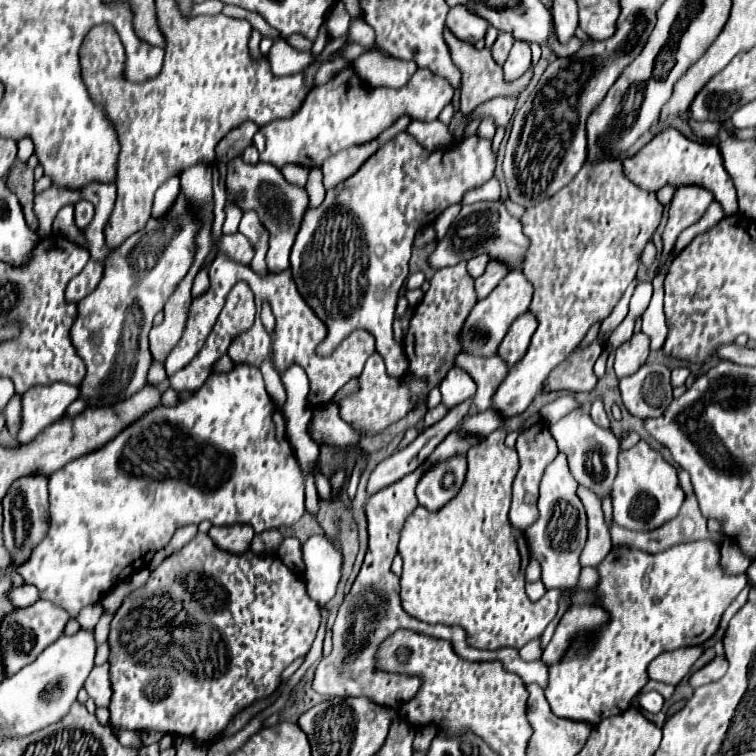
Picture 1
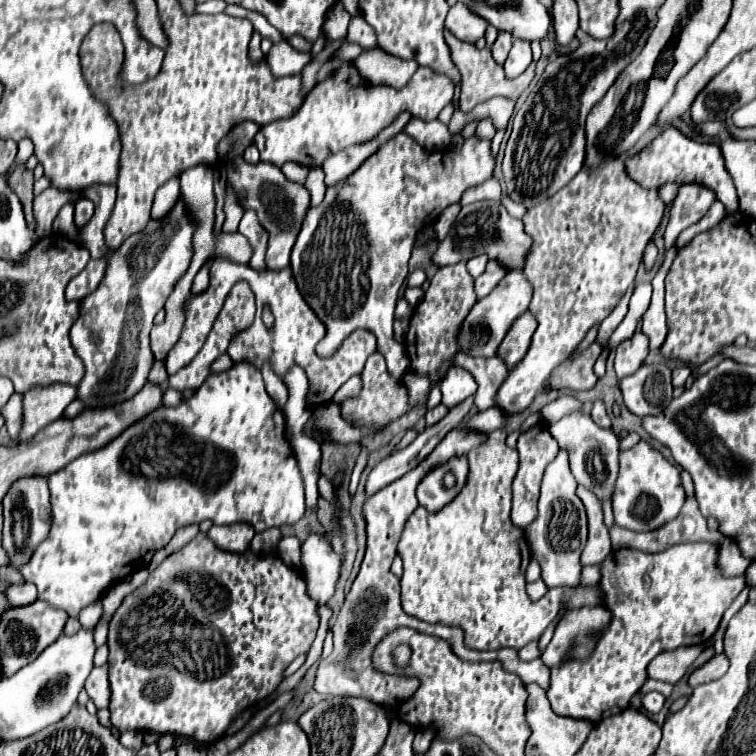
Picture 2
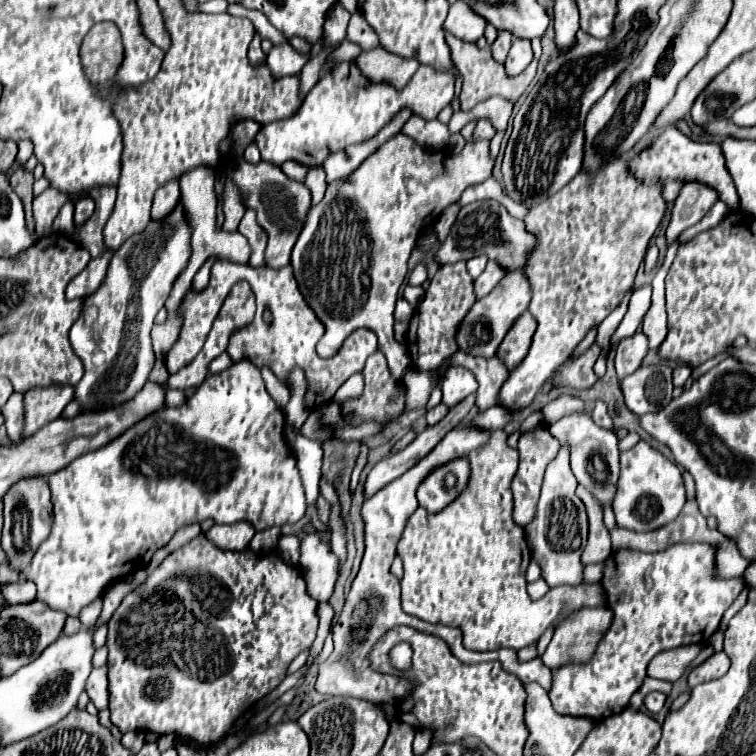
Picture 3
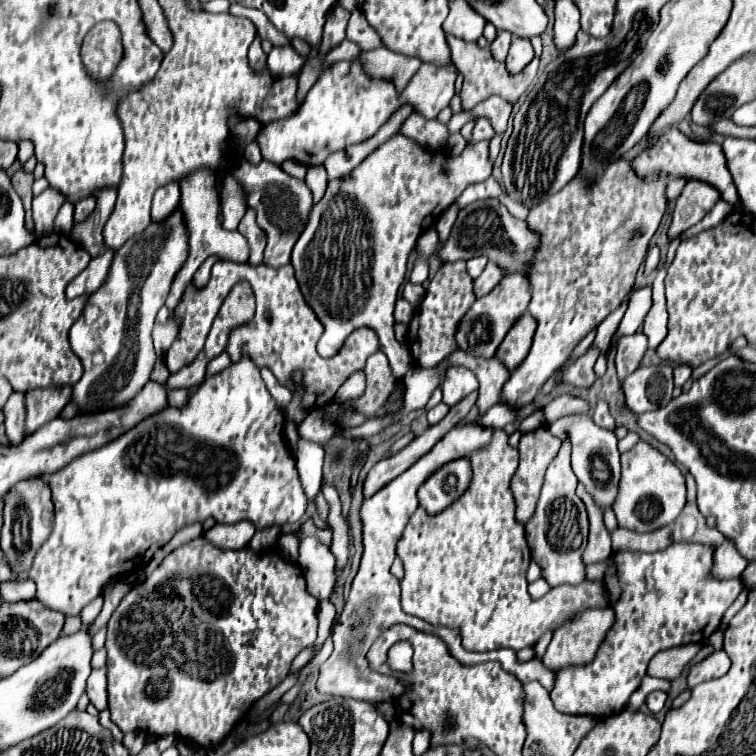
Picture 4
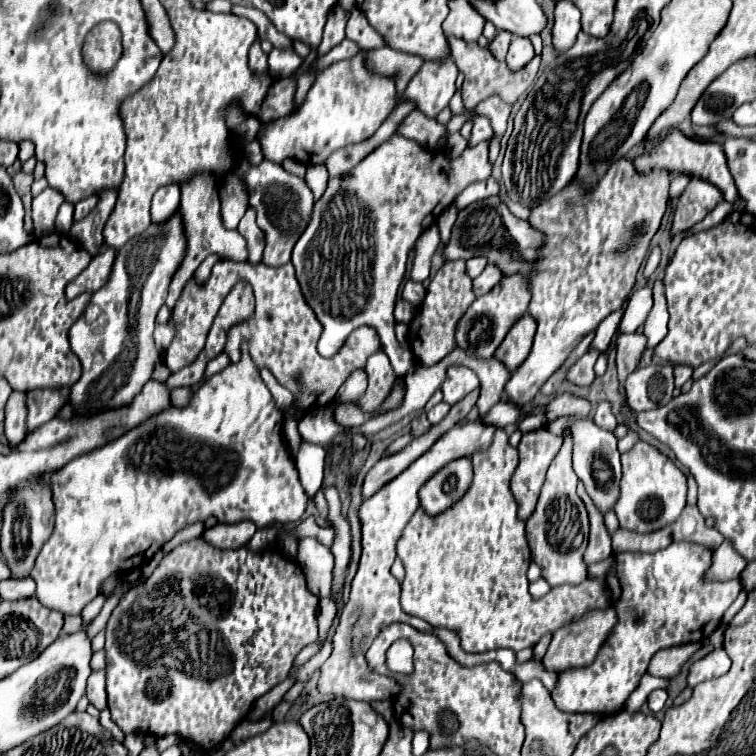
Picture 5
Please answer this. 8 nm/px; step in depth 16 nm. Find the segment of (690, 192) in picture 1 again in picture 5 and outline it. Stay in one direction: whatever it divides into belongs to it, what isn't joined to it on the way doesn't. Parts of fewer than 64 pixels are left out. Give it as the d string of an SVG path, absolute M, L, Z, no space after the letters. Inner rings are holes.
M690 180L682 196L678 198L674 220L670 228L670 236L692 228L696 222L700 222L720 200L720 192L712 188L712 184L704 184L704 180Z

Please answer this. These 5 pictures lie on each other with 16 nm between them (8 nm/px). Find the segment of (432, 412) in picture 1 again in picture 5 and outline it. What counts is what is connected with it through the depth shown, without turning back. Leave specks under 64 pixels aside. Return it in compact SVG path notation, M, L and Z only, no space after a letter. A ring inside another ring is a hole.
M444 402L436 404L436 406L428 412L428 422L430 422L430 424L438 424L438 422L448 414L448 410L450 410L448 404L444 404Z

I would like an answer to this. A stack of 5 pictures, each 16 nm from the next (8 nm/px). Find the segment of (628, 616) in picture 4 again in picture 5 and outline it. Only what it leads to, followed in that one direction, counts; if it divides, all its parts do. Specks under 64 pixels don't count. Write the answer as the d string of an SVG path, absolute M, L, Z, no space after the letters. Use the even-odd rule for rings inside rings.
M676 542L670 548L654 554L616 554L616 564L606 572L606 584L610 590L612 608L618 614L618 622L590 666L558 672L556 688L552 690L556 708L574 714L616 714L624 708L628 696L640 684L650 658L658 650L708 638L718 628L722 614L742 590L740 580L706 580L704 576L710 564L712 548L692 542ZM620 602L628 610L620 610Z

